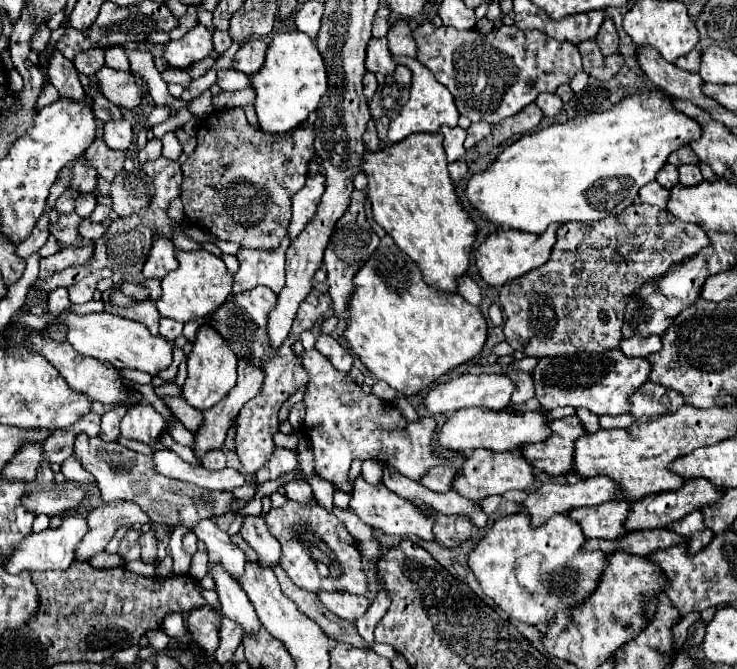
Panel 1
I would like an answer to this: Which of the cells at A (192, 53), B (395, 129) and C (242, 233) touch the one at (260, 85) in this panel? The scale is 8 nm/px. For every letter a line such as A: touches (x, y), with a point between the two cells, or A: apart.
A: apart
B: apart
C: touches (268, 132)

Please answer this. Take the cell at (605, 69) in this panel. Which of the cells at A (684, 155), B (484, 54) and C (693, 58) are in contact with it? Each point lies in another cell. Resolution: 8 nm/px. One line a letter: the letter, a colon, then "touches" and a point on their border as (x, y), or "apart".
A: apart
B: touches (581, 56)
C: apart

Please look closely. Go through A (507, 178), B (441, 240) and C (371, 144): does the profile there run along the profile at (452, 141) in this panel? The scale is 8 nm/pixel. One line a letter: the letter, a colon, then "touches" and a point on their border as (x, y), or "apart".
A: apart
B: touches (443, 146)
C: apart

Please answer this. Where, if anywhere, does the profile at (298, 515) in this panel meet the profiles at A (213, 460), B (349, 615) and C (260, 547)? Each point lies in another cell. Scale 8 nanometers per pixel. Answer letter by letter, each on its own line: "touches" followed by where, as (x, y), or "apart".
A: apart
B: touches (343, 591)
C: touches (275, 537)

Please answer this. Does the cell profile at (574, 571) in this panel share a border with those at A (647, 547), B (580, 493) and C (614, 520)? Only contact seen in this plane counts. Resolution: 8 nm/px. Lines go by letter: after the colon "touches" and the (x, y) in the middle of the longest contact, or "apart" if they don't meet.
A: touches (593, 550)
B: touches (543, 522)
C: touches (578, 524)

